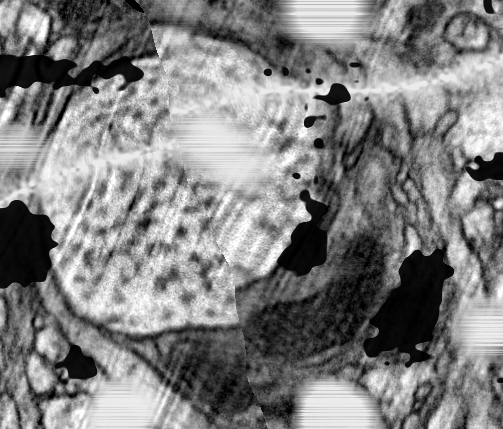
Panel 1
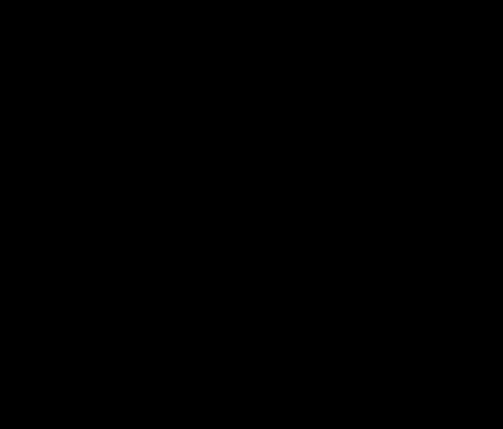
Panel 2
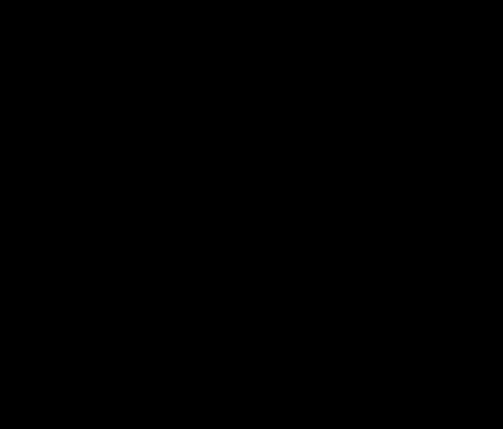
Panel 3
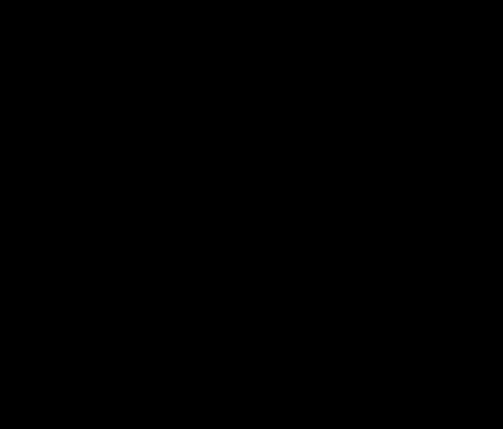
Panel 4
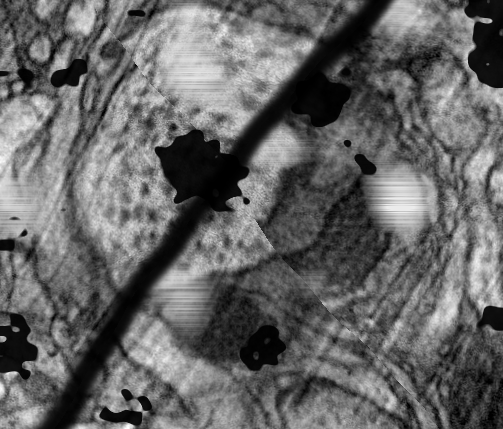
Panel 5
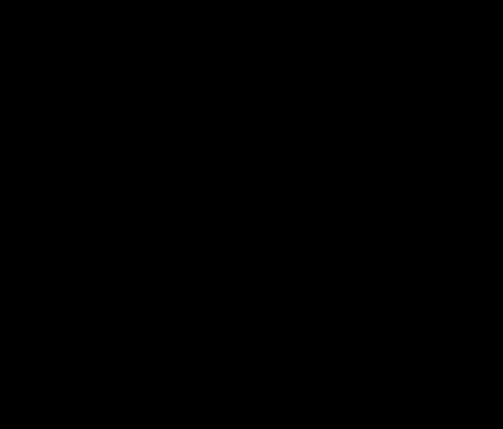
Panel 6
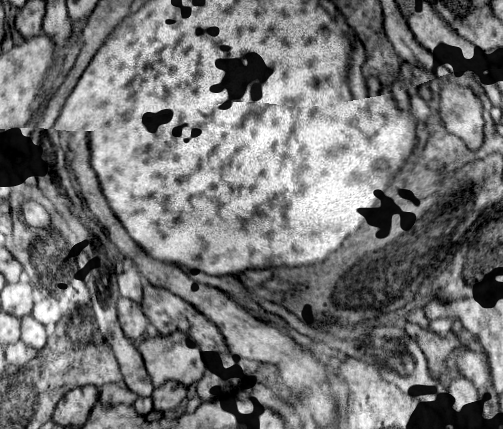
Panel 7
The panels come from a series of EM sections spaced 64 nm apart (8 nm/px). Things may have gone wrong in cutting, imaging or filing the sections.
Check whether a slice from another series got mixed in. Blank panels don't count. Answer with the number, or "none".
none

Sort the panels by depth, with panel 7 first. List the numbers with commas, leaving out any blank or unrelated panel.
7, 1, 5

